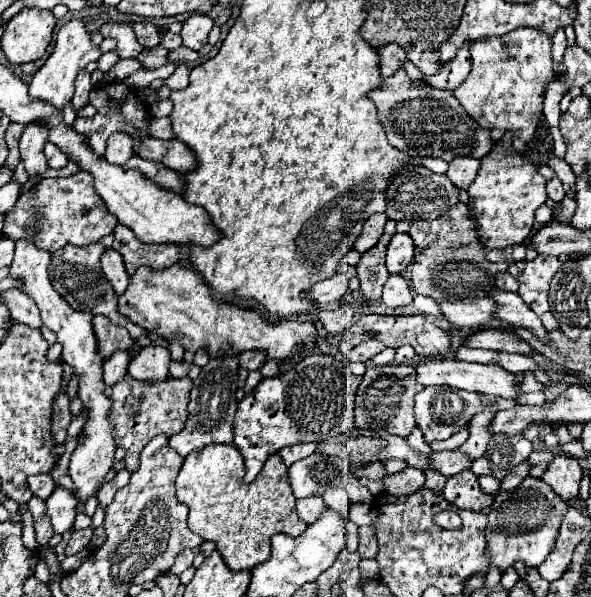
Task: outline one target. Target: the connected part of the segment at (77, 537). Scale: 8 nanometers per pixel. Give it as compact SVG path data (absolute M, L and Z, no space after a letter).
M86 528L86 530L74 530L68 546L66 546L66 556L72 556L76 552L80 552L88 542L90 542L90 536L92 536L92 530Z

